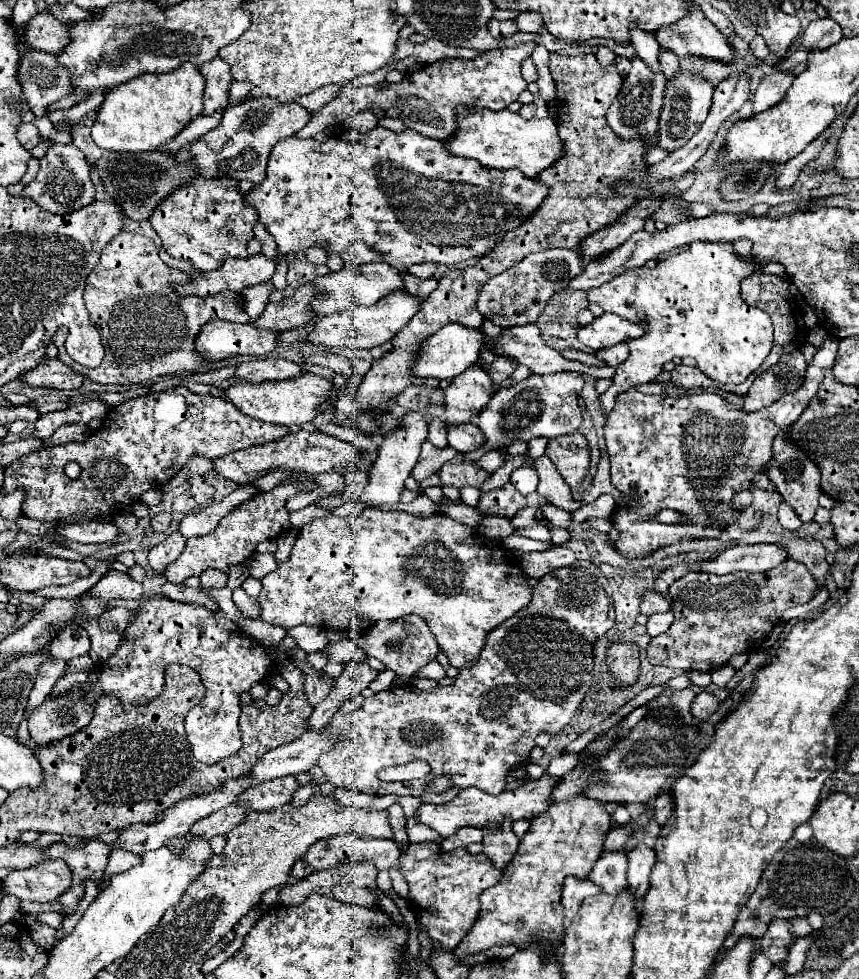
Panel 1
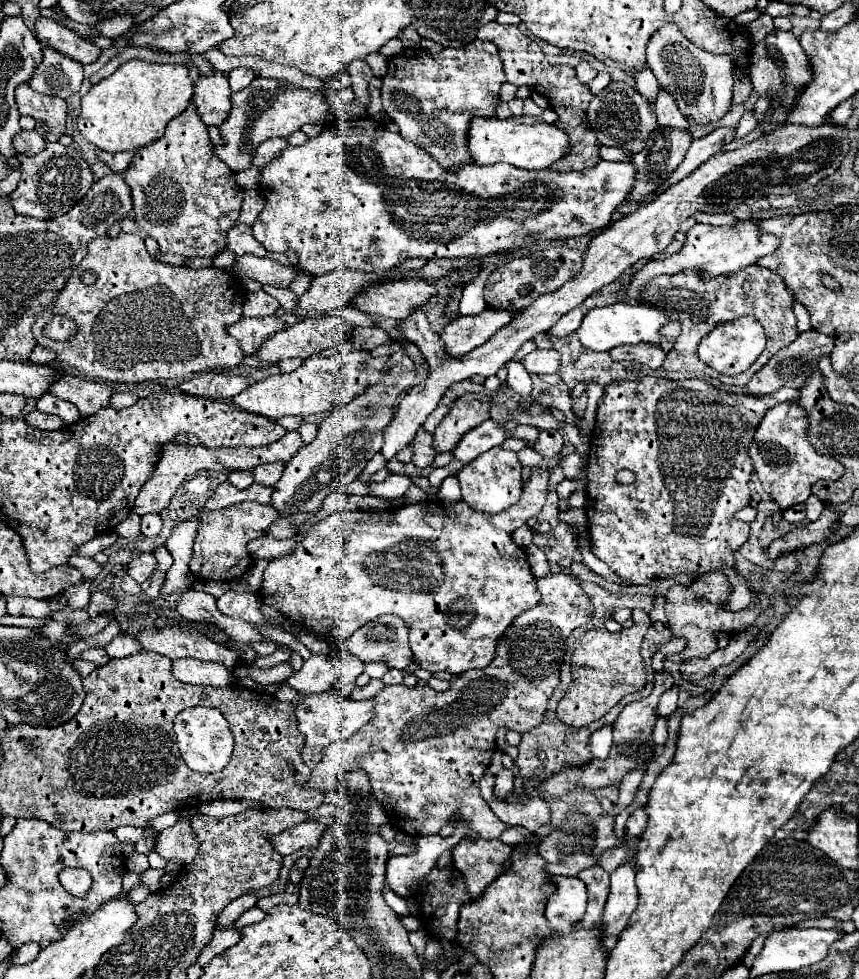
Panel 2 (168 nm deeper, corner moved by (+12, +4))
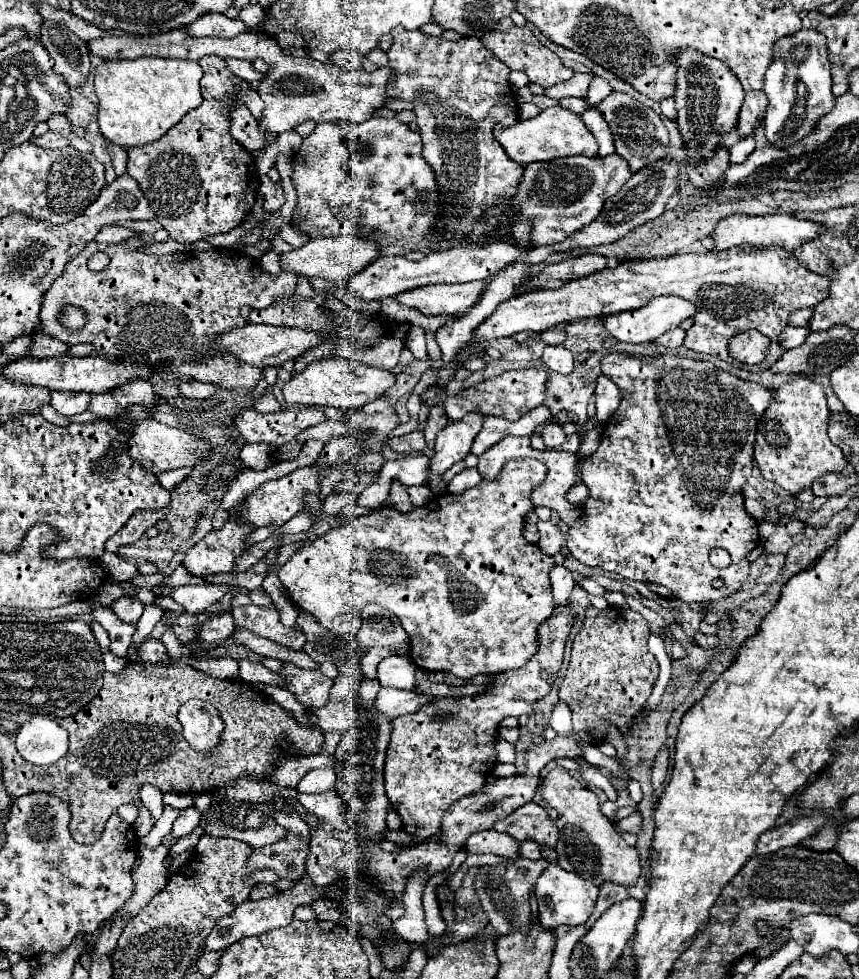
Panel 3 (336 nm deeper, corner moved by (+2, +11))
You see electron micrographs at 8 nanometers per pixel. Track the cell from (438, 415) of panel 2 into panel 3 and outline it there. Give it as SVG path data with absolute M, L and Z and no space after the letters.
M523 368L523 370L509 370L493 380L485 380L473 388L461 390L455 396L449 396L443 402L443 410L447 414L447 418L453 420L461 420L467 412L477 410L485 416L499 416L505 420L519 420L523 414L527 414L529 410L537 408L543 404L543 390L545 390L545 370L543 368Z

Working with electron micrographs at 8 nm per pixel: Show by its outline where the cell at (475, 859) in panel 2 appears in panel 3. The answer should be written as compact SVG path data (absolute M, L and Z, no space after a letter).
M517 858L509 862L501 862L497 866L481 866L477 870L475 878L475 894L491 922L491 926L497 930L497 934L507 934L509 926L519 926L527 930L527 920L531 918L531 906L529 906L529 894L535 890L537 878L543 874L547 866L553 862L547 858L529 860L529 858Z

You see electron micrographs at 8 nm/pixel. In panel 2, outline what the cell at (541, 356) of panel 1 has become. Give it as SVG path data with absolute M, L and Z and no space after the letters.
M535 349L533 353L529 353L525 359L523 359L523 367L529 371L529 373L557 373L559 367L561 367L561 357L555 349L549 349L549 351L541 351L541 349Z

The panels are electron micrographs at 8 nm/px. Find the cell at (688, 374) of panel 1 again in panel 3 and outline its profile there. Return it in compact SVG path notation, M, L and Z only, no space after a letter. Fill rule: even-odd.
M729 248L721 252L701 254L677 254L665 258L639 258L621 262L615 268L591 274L577 282L569 282L555 290L535 290L507 302L481 322L473 336L477 342L487 342L501 336L513 336L523 330L543 332L549 326L595 318L599 314L613 314L645 306L657 296L679 296L695 304L697 314L693 326L687 330L683 348L697 354L717 356L743 370L767 370L775 364L785 348L779 342L779 334L789 324L789 316L801 308L813 308L827 296L827 276L819 276L801 266L791 252L783 248ZM747 328L761 330L771 336L771 348L767 358L757 366L745 366L729 358L727 340Z

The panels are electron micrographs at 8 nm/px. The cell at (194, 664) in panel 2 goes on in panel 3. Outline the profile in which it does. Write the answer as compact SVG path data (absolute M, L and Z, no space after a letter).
M147 638L143 640L139 646L137 646L137 654L139 654L139 660L145 660L145 662L161 662L161 664L173 664L171 656L167 654L167 648L161 640L153 640L153 638Z

